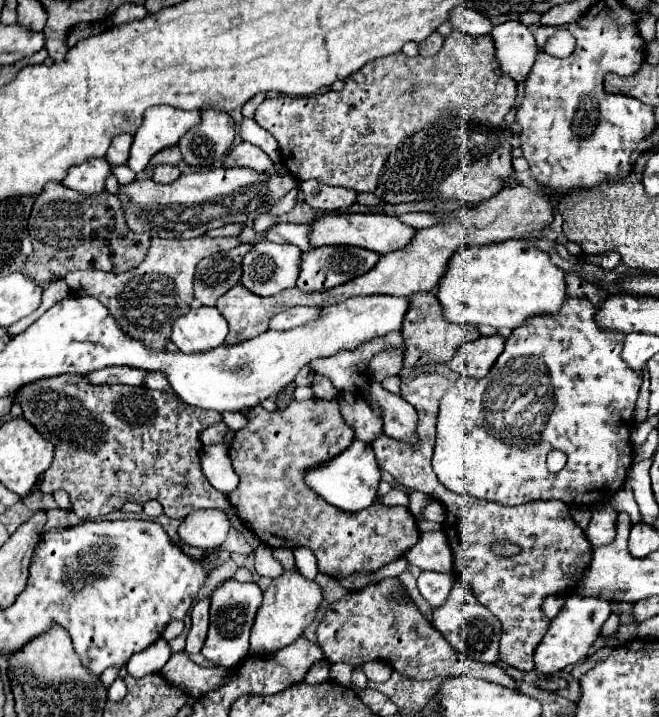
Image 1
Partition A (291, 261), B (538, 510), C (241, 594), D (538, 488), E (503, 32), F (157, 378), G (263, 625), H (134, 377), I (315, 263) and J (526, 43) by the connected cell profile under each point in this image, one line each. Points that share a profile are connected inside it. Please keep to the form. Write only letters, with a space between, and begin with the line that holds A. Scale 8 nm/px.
A
B
C
D
E J
F
G
H
I

